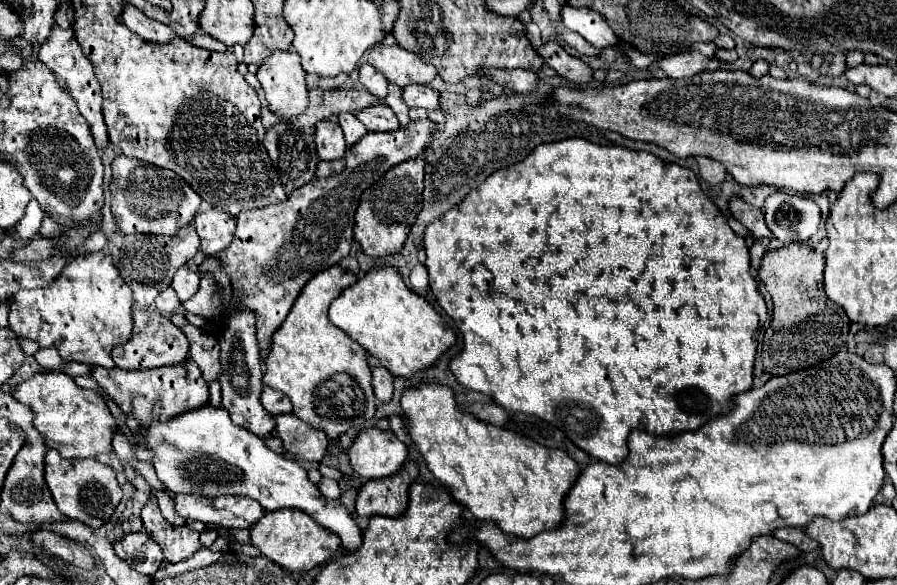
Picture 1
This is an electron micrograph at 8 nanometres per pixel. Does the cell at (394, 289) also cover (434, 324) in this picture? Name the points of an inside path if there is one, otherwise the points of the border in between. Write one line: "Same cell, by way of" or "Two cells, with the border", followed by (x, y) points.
Same cell, by way of (411, 302)

